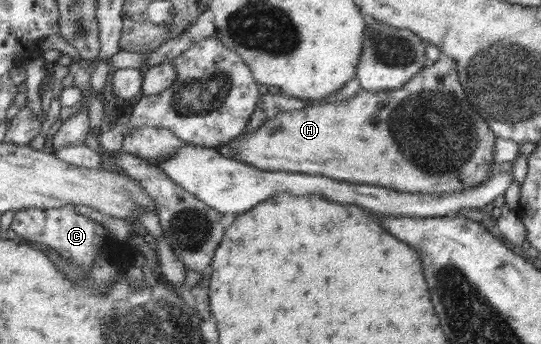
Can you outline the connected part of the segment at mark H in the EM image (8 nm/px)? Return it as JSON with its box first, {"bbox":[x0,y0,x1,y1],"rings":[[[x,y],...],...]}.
{"bbox":[220,54,494,194],"rings":[[[439,54],[438,60],[422,68],[405,87],[390,91],[364,88],[345,101],[318,102],[302,110],[280,112],[256,130],[243,132],[220,150],[262,170],[324,174],[352,184],[376,184],[414,194],[456,192],[480,184],[494,169],[494,133],[469,105],[457,76],[457,62]]]}

